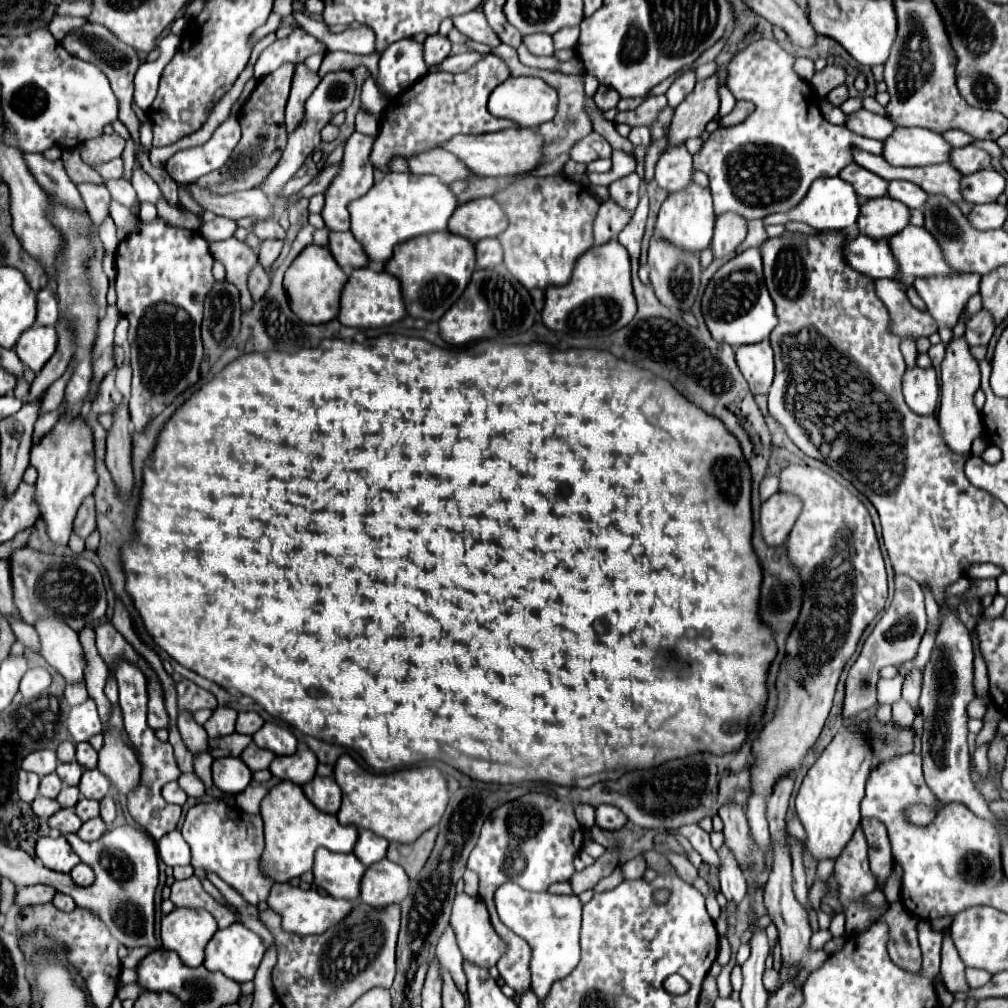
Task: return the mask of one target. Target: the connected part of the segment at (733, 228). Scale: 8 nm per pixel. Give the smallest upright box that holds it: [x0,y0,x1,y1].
[712,214,748,258]

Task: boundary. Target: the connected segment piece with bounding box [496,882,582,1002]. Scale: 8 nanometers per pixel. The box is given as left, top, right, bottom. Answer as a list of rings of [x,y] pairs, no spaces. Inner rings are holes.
[[[508,882],[496,890],[496,908],[500,920],[530,944],[532,992],[538,996],[538,1002],[544,1002],[552,984],[566,978],[580,960],[582,903],[576,895],[536,894]]]

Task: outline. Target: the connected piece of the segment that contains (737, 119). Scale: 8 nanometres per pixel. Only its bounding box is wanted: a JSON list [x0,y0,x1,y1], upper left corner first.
[718,100,754,126]

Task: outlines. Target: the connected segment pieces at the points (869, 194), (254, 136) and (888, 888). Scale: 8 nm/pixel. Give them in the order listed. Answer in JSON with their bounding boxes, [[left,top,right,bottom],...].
[[840,164,888,200],[198,64,294,194],[884,868,900,903]]

